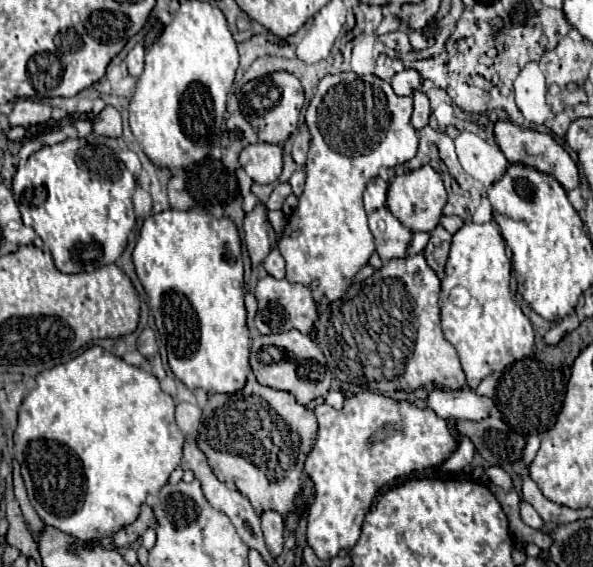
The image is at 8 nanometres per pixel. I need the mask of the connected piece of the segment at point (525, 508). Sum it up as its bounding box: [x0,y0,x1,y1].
[520,501,544,529]

